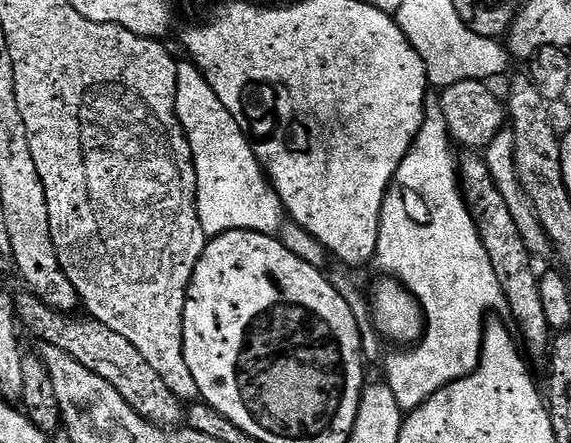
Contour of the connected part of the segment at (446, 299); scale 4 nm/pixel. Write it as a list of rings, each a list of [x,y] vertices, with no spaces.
[[[423,129],[415,136],[410,151],[395,172],[382,205],[378,229],[376,266],[383,270],[383,275],[402,283],[422,306],[424,319],[424,333],[419,342],[409,348],[395,349],[398,350],[395,354],[387,353],[384,358],[384,381],[392,388],[396,404],[400,404],[403,412],[420,408],[420,404],[436,392],[475,370],[482,355],[482,334],[486,331],[488,315],[494,312],[489,310],[496,309],[498,302],[500,306],[503,301],[496,268],[492,268],[492,260],[488,260],[488,252],[484,252],[476,224],[462,198],[455,147],[450,145],[444,152],[428,152],[428,134],[429,131]]]

